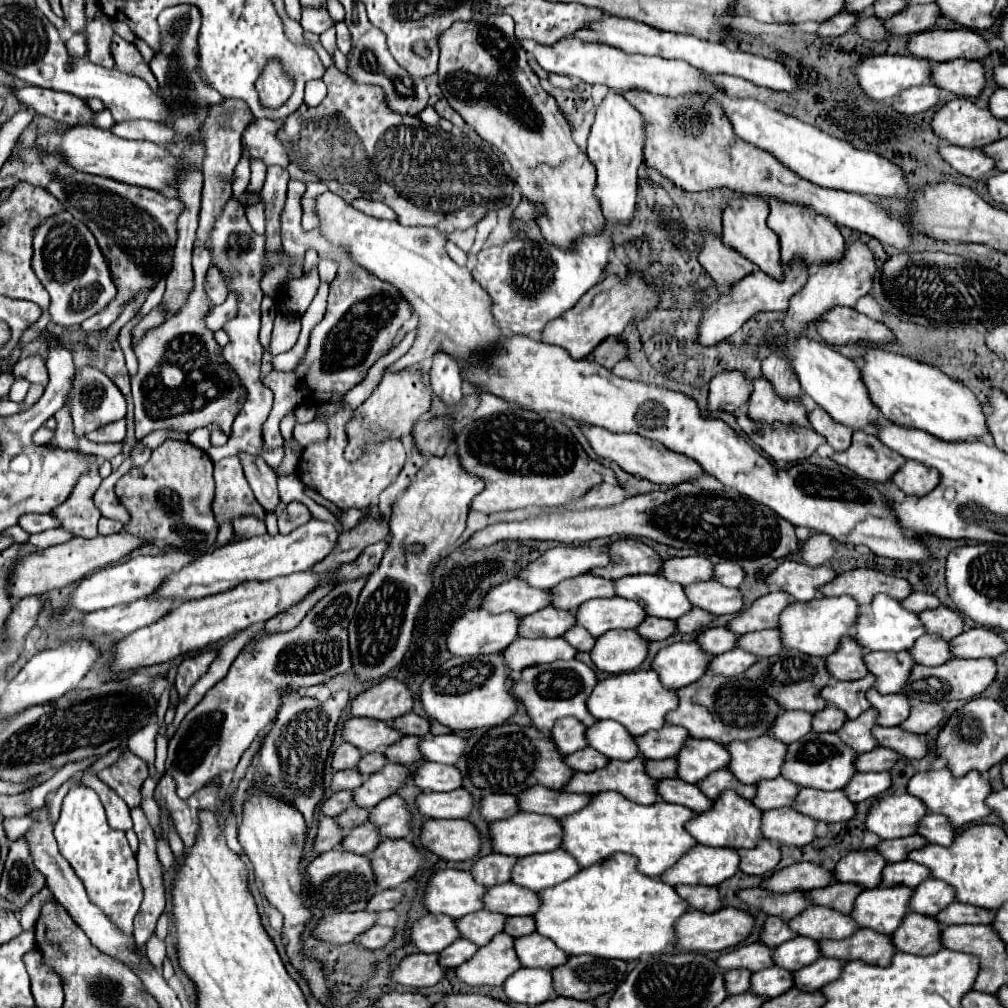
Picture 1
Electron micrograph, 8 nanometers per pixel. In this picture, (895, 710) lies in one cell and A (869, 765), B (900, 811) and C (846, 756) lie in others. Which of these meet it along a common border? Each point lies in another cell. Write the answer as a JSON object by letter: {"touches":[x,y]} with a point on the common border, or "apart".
{"A":"apart","B":"apart","C":"apart"}

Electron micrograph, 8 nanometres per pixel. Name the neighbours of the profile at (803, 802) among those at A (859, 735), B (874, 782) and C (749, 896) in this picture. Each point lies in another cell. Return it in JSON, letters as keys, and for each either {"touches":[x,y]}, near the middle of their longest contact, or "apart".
{"A":"apart","B":{"touches":[848,797]},"C":"apart"}

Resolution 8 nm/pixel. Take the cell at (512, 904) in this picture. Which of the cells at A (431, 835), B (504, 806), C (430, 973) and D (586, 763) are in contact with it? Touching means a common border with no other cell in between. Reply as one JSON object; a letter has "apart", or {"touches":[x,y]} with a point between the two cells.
{"A":"apart","B":"apart","C":"apart","D":"apart"}

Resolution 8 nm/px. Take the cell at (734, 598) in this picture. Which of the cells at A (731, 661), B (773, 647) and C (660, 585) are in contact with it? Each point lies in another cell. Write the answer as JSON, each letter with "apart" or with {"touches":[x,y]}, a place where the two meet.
{"A":"apart","B":"apart","C":{"touches":[687,597]}}

